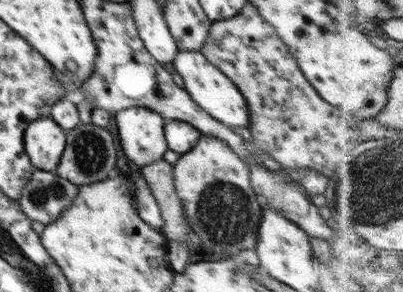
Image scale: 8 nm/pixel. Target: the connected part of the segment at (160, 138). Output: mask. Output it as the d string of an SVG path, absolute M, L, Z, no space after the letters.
M131 107L115 113L120 145L130 162L147 166L163 159L168 149L163 118L145 107Z

